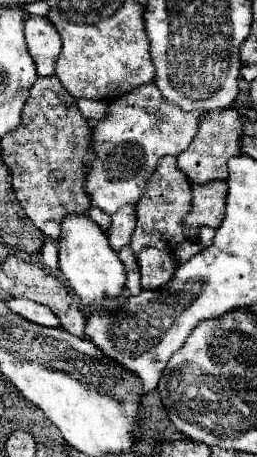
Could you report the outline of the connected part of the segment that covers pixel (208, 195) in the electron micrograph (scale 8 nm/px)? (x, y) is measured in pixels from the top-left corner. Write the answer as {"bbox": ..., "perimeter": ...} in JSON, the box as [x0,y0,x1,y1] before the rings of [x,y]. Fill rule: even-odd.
{"bbox":[182,181,226,241],"perimeter":[[[210,181],[210,183],[192,183],[192,209],[182,219],[184,235],[188,241],[200,241],[200,227],[218,229],[224,219],[224,203],[226,201],[226,183]]]}

